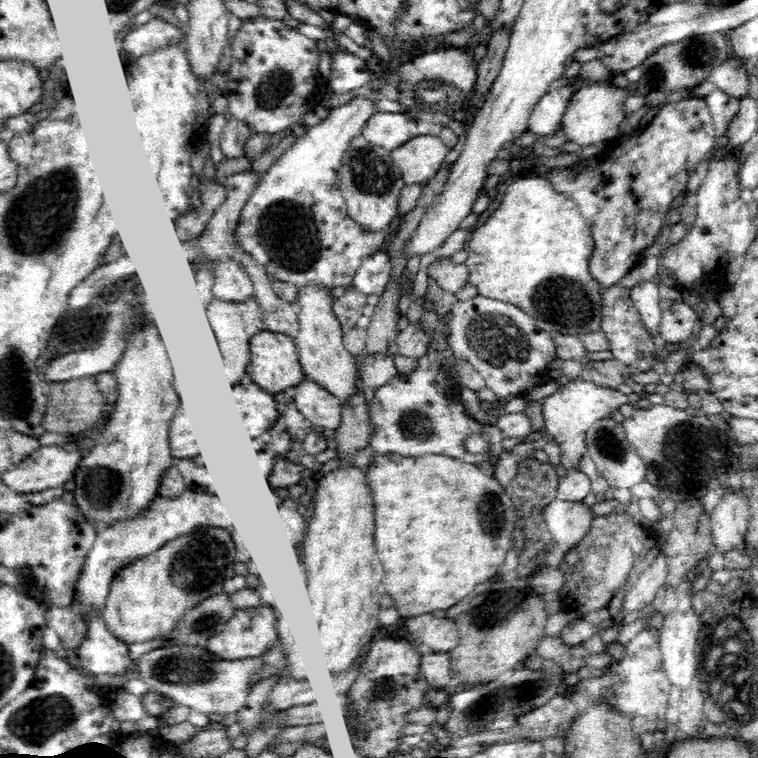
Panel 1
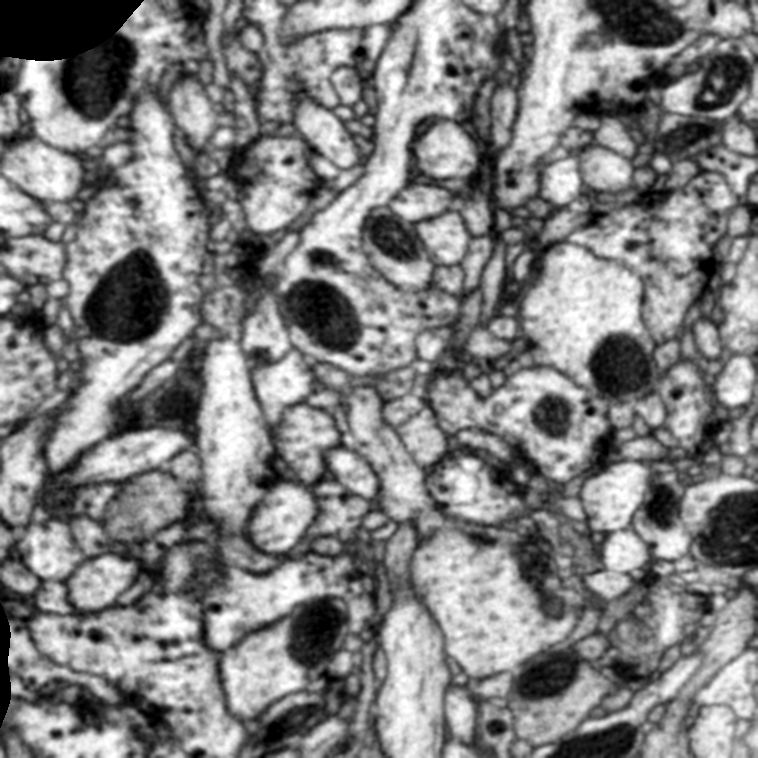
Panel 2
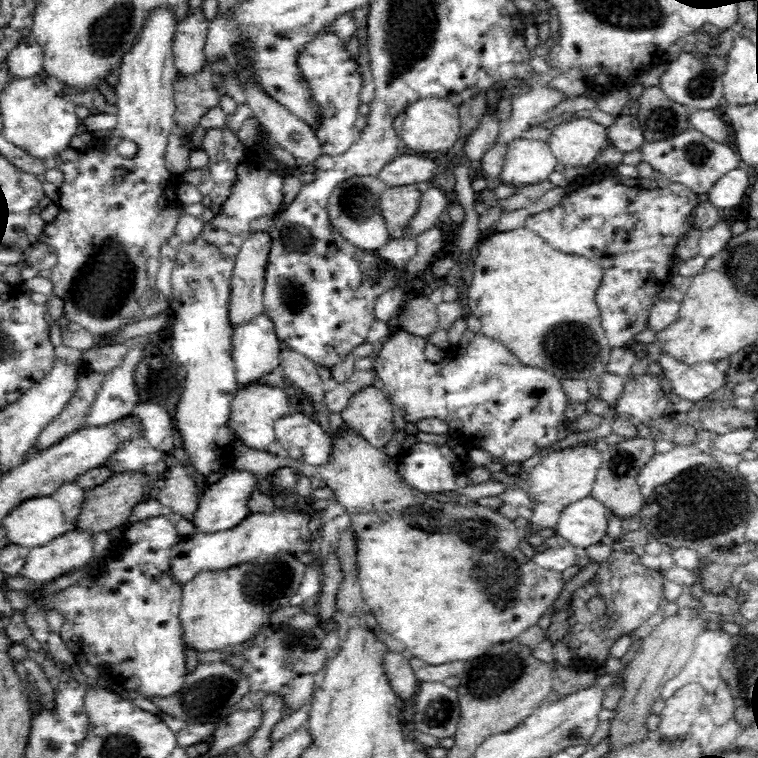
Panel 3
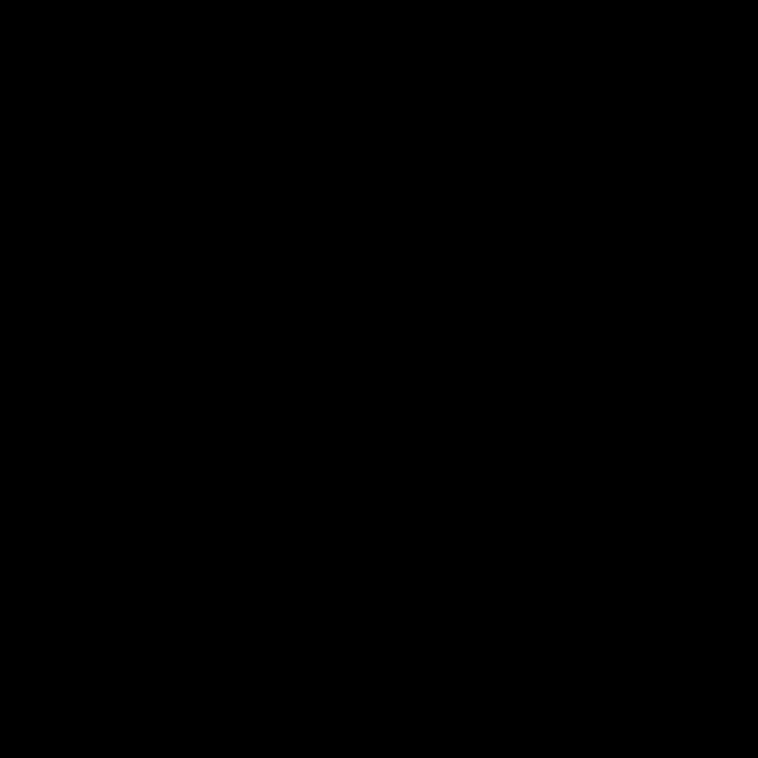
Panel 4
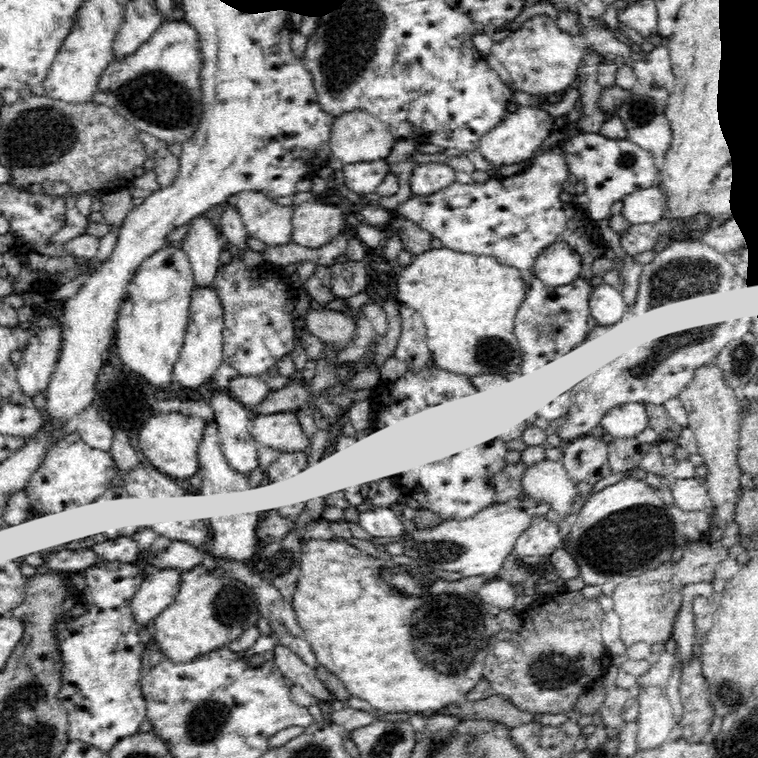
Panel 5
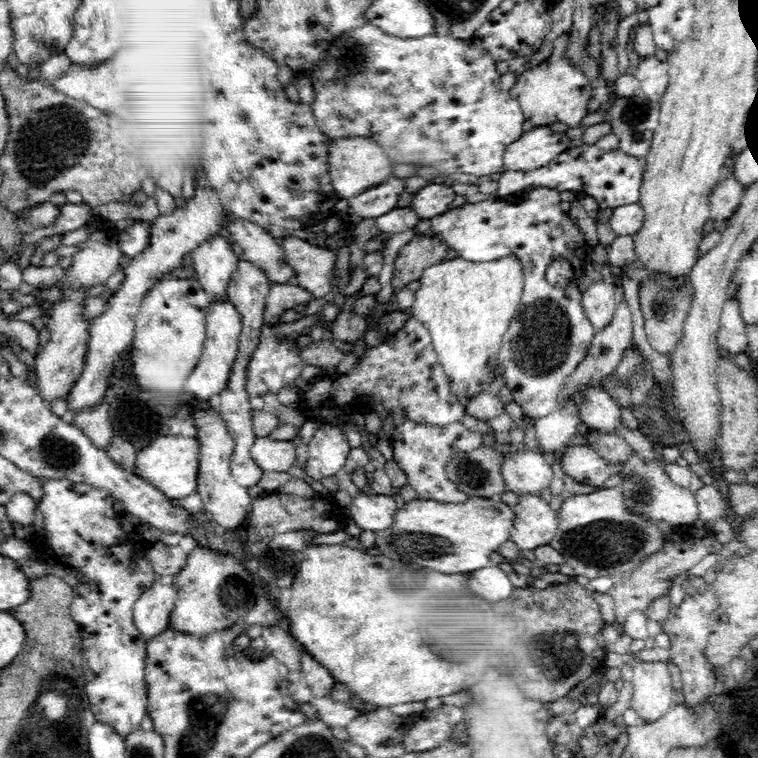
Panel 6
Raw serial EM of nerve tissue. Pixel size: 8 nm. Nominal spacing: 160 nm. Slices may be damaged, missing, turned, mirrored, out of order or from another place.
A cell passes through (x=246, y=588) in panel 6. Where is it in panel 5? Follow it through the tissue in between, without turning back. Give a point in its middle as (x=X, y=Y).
(x=211, y=611)

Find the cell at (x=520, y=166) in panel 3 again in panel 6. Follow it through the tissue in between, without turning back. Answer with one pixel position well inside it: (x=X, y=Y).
(x=432, y=200)

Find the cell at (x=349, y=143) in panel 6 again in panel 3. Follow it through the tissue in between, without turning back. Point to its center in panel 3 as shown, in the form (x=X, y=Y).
(x=433, y=124)

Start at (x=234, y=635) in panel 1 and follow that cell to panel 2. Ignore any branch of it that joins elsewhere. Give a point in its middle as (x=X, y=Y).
(x=317, y=745)

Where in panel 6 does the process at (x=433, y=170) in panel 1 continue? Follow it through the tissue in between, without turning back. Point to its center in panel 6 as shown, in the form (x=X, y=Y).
(x=314, y=265)

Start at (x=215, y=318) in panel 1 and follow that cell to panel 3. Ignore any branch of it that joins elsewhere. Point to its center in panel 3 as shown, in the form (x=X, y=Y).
(x=256, y=353)

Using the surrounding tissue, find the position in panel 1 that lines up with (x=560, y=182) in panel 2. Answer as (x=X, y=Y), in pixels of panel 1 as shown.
(x=537, y=113)

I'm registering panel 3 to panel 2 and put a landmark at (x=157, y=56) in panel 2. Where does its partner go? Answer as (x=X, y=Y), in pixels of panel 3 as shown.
(x=166, y=20)

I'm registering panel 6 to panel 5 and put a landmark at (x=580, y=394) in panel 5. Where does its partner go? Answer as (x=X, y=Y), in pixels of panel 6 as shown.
(x=571, y=385)

